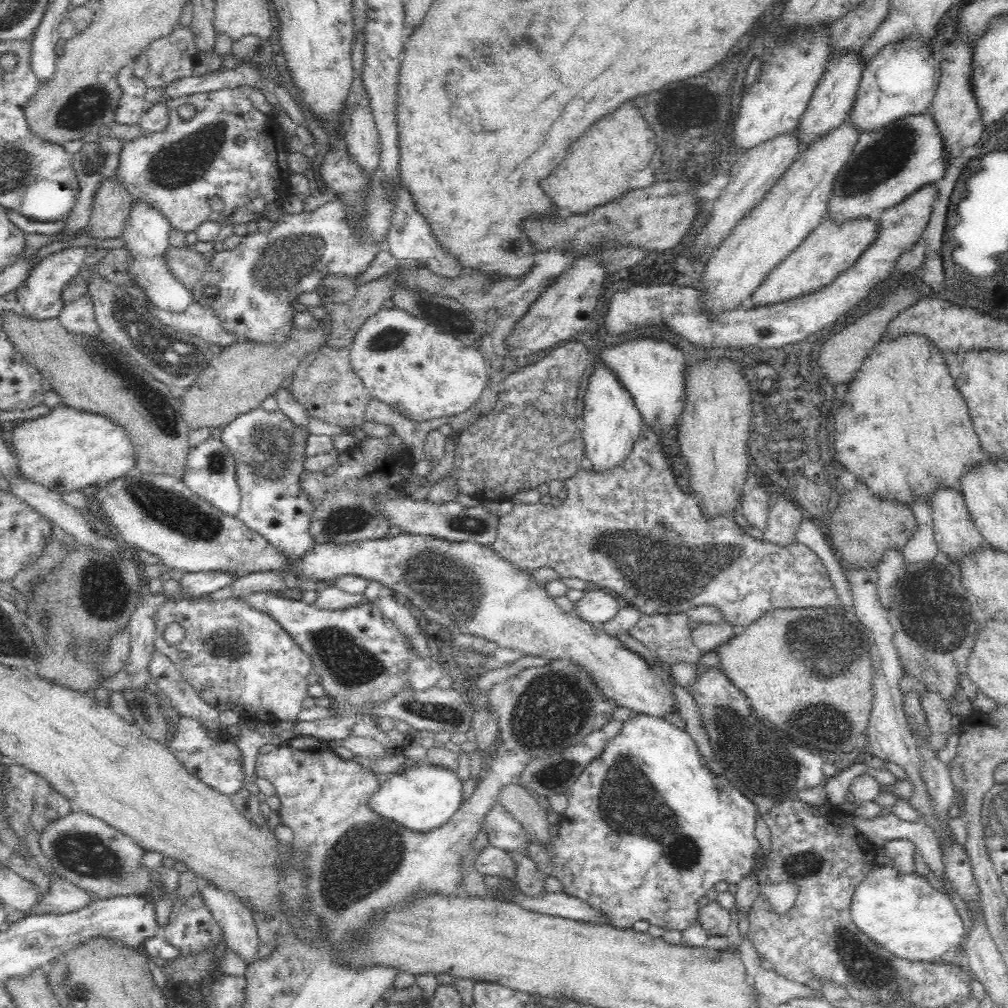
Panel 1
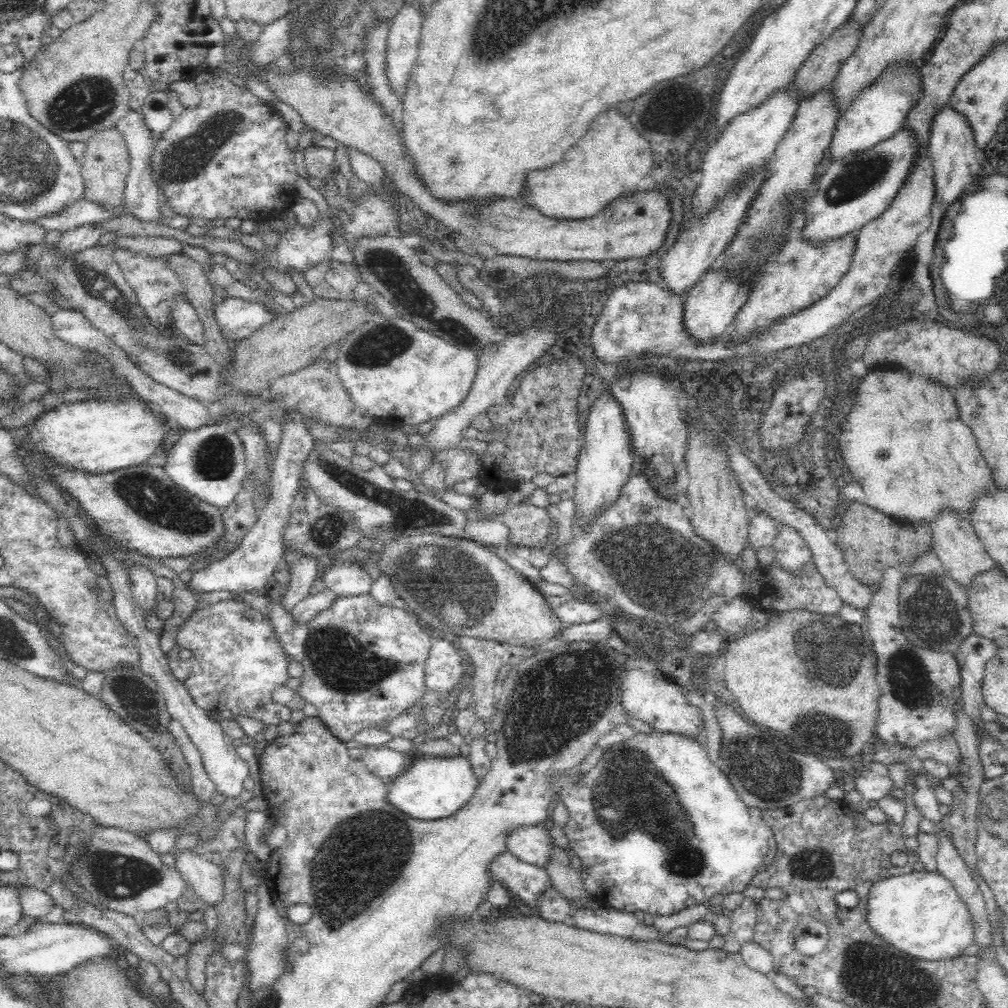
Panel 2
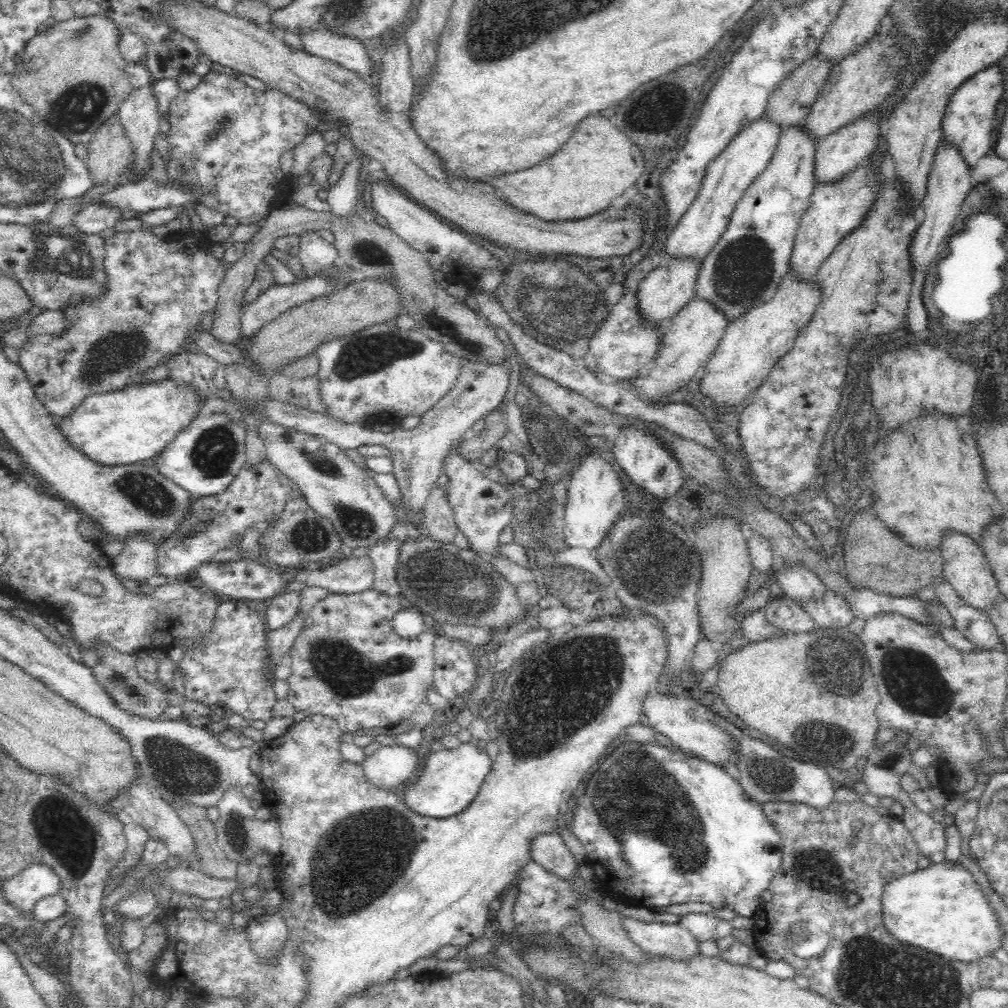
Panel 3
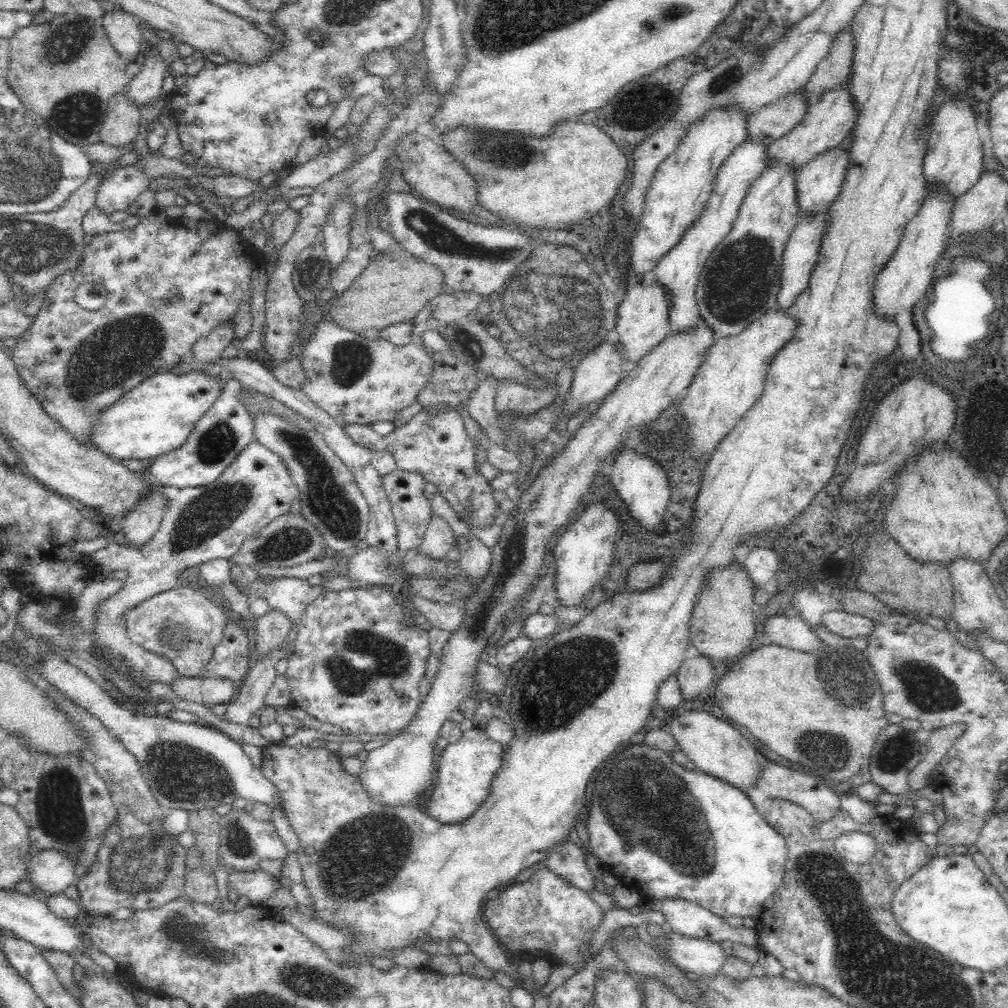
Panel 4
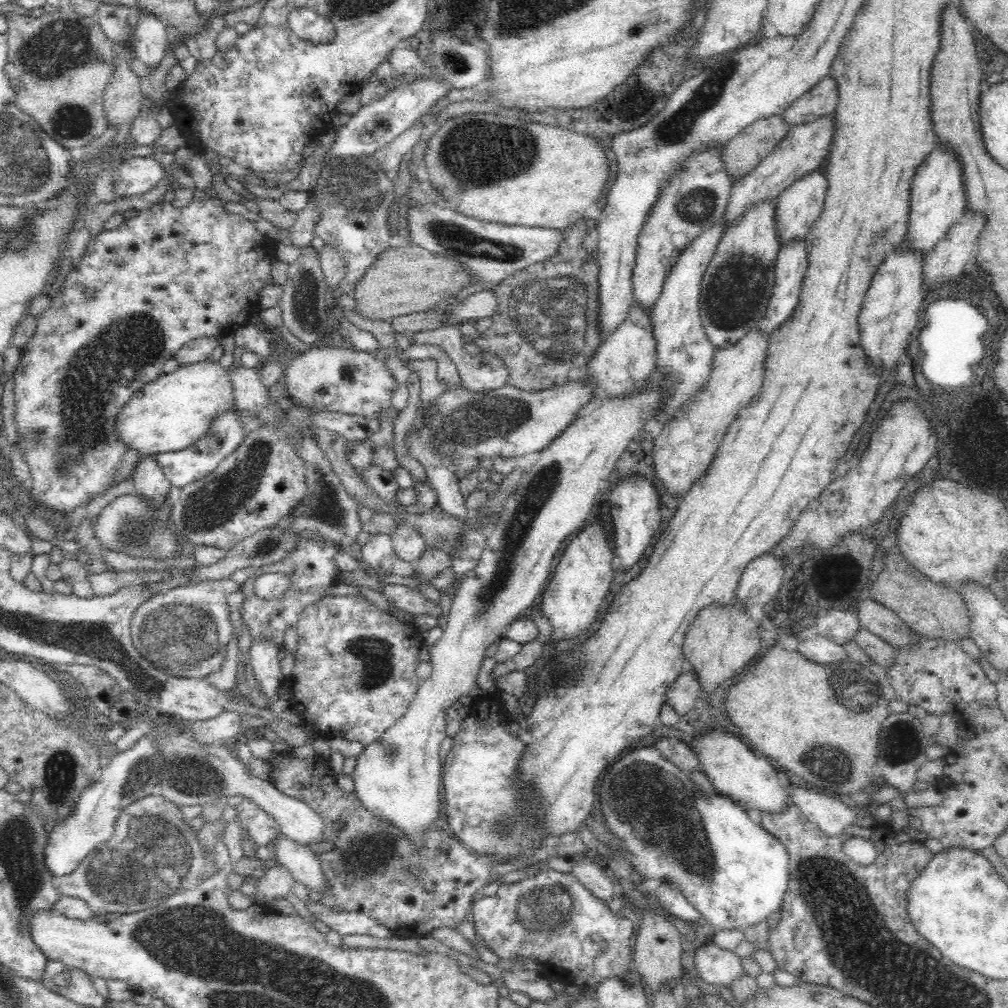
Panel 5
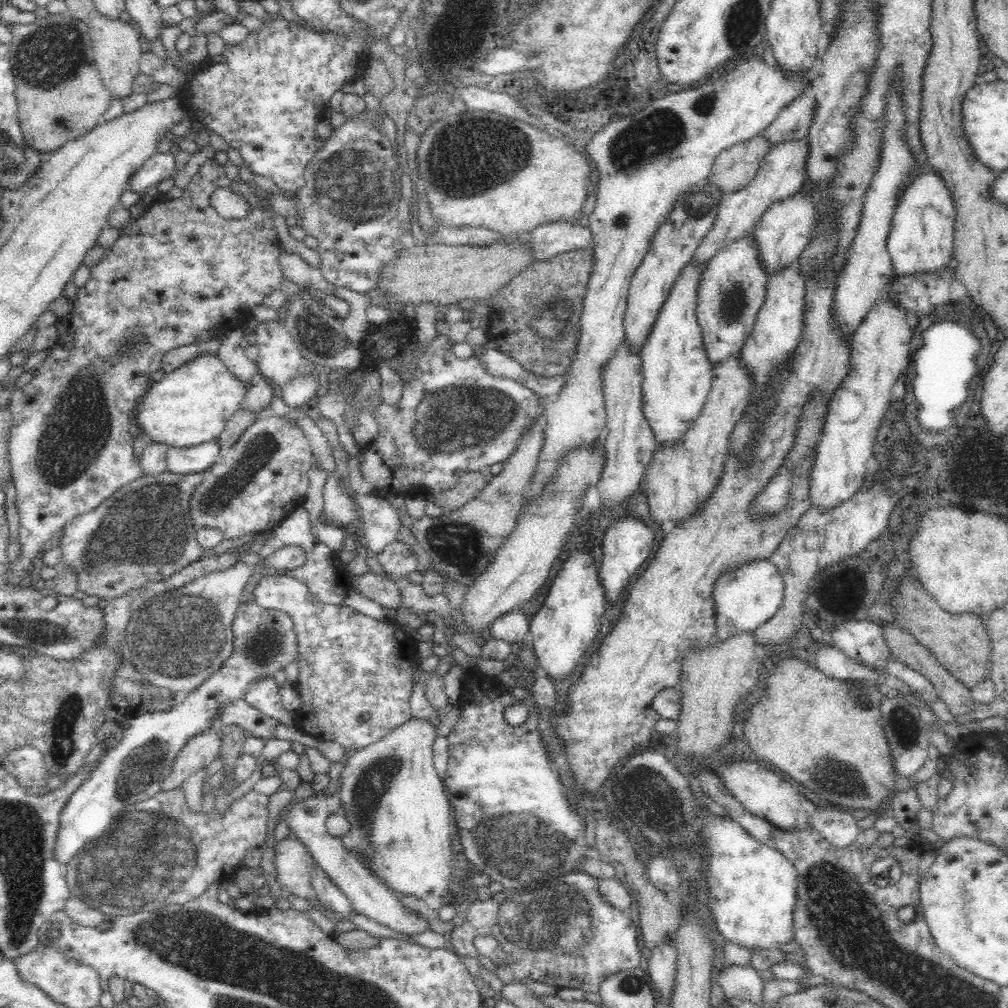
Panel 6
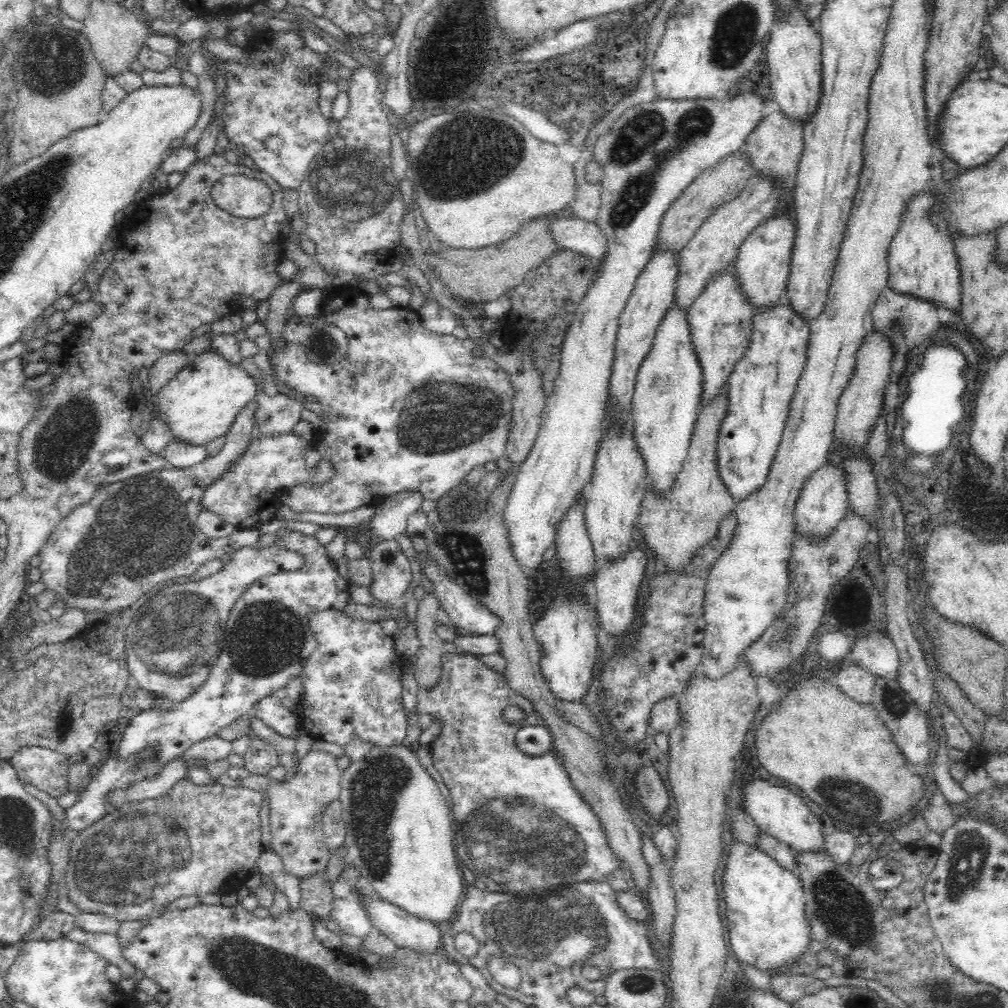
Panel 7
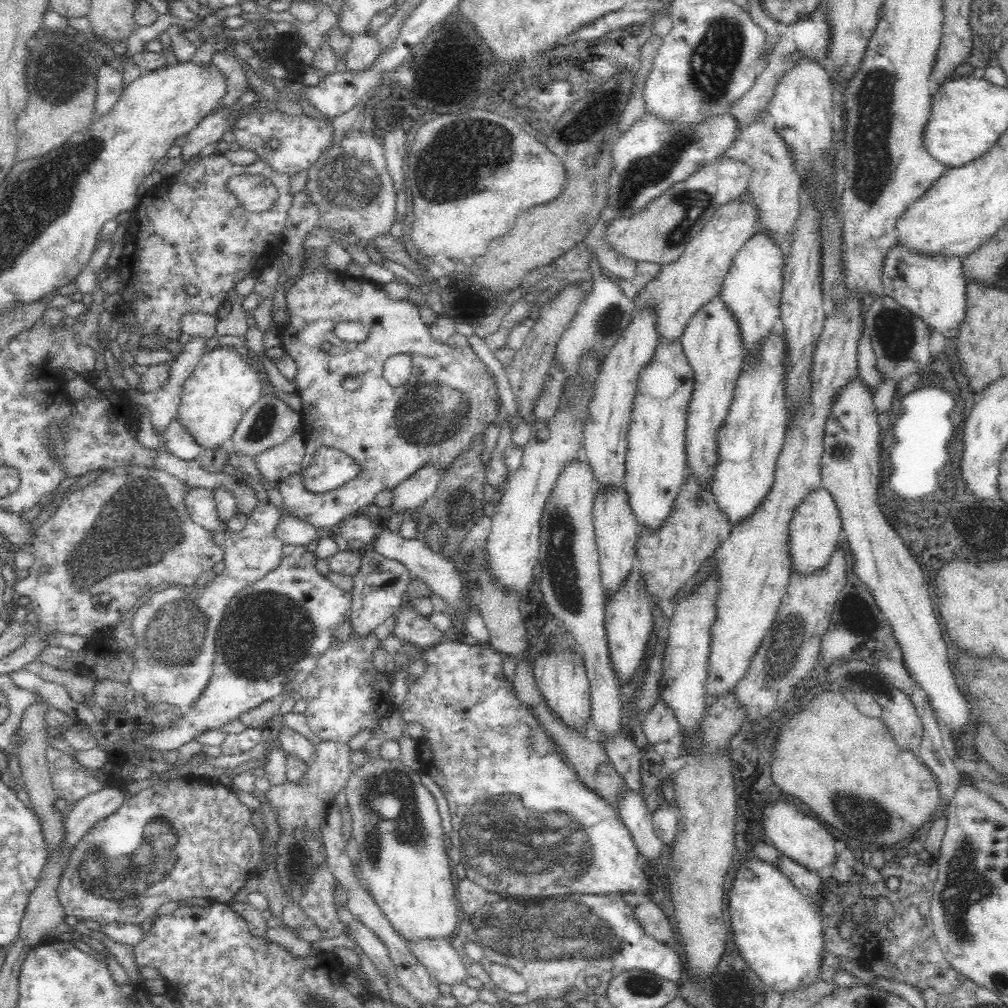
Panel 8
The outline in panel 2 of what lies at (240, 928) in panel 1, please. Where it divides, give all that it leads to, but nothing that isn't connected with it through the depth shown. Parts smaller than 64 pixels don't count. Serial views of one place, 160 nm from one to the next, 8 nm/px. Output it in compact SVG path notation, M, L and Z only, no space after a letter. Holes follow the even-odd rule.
M193 848L175 850L172 854L174 867L180 871L182 878L189 882L189 886L206 902L206 906L216 907L224 894L224 877L217 861L198 854Z

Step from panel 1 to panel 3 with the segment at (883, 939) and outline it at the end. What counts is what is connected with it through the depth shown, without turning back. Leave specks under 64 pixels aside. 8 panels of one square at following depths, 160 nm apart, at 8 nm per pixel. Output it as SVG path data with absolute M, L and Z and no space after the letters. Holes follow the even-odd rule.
M958 860L930 863L926 868L915 870L885 885L884 894L881 896L881 912L885 927L896 940L963 963L992 957L993 952L1001 947L1005 934L976 879Z

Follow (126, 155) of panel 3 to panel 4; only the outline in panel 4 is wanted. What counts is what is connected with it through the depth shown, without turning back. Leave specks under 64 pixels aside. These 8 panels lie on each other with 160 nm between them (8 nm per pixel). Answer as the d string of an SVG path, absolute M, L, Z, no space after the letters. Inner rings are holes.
M125 91L112 96L99 130L100 140L109 146L120 148L140 135L140 121L141 108L133 106Z

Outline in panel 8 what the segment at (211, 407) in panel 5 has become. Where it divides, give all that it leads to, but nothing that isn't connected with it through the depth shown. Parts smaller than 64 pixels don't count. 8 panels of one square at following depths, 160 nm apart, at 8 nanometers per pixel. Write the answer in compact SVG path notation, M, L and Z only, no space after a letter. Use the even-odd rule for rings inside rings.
M216 343L202 355L199 365L184 381L177 410L180 424L184 425L202 450L222 450L224 442L231 440L245 412L264 394L258 376L252 362L244 359L233 346Z

